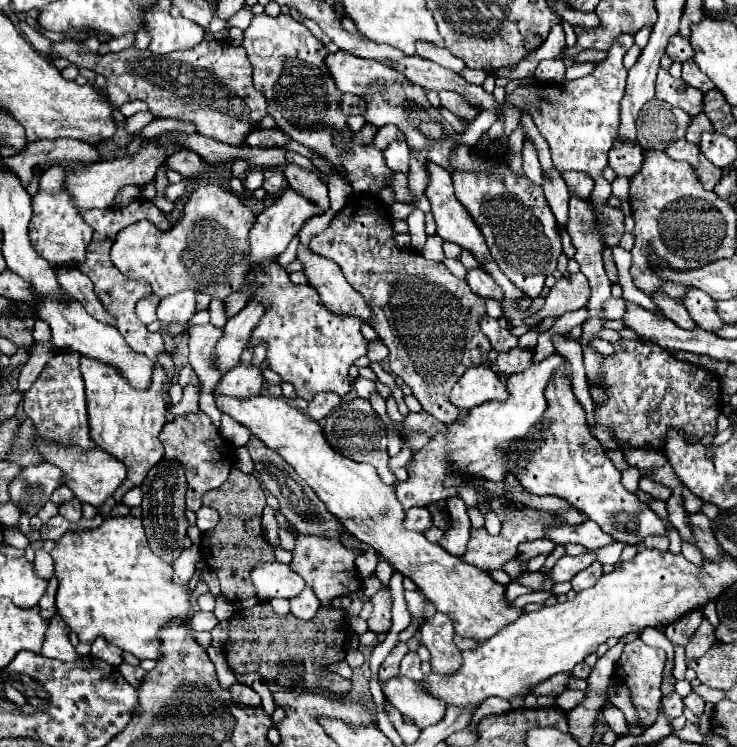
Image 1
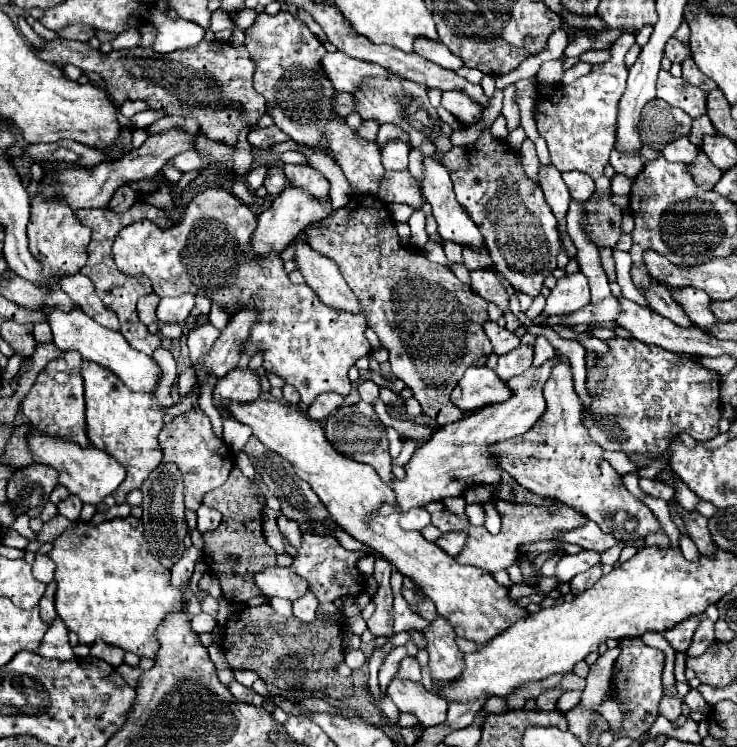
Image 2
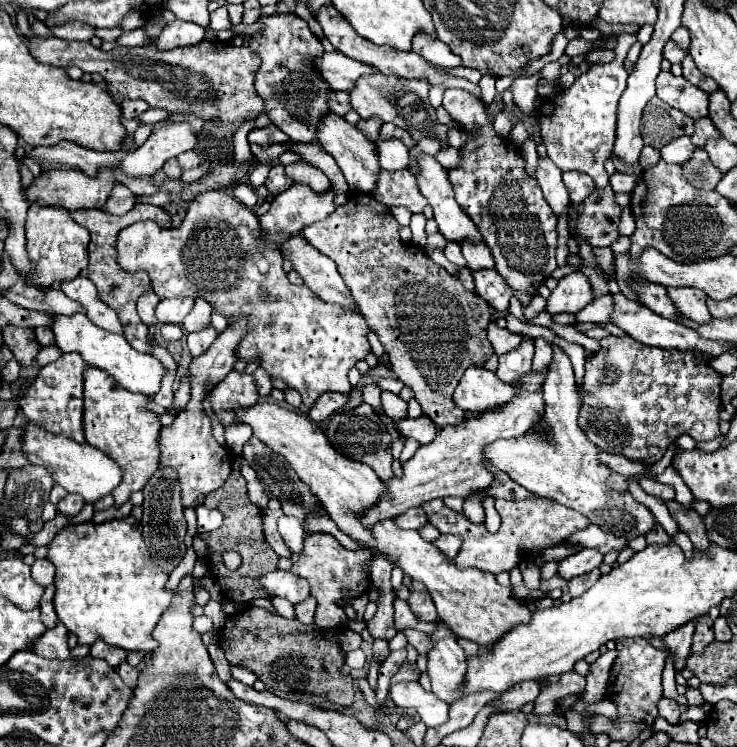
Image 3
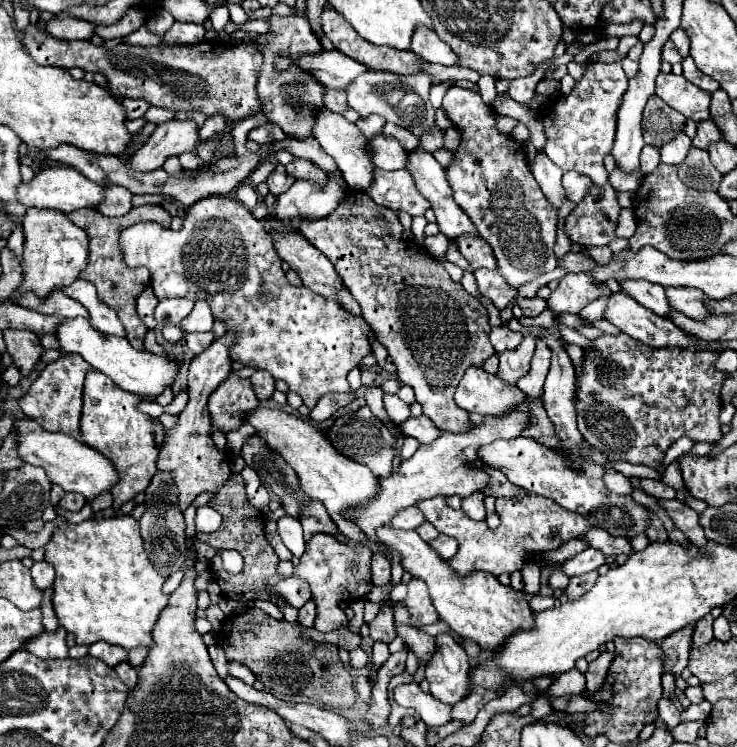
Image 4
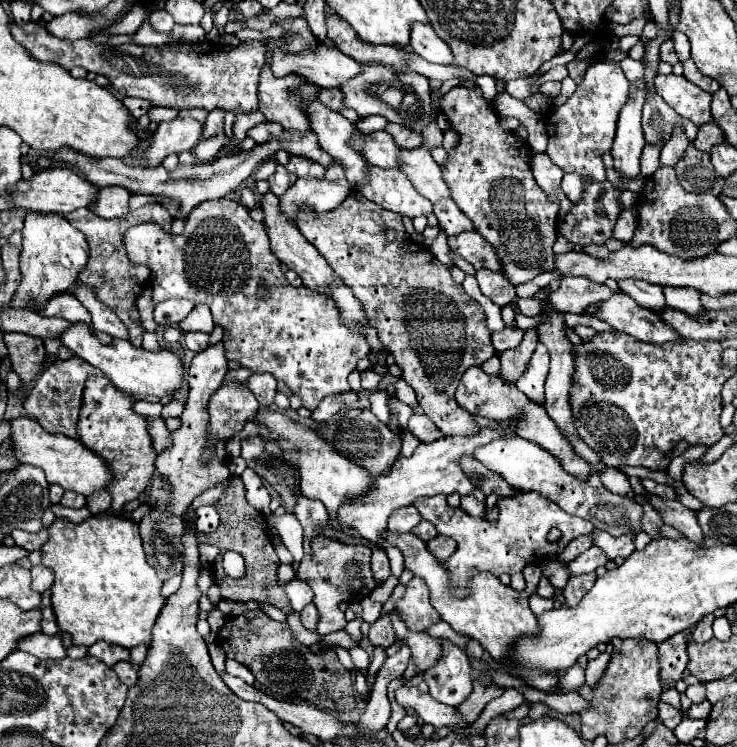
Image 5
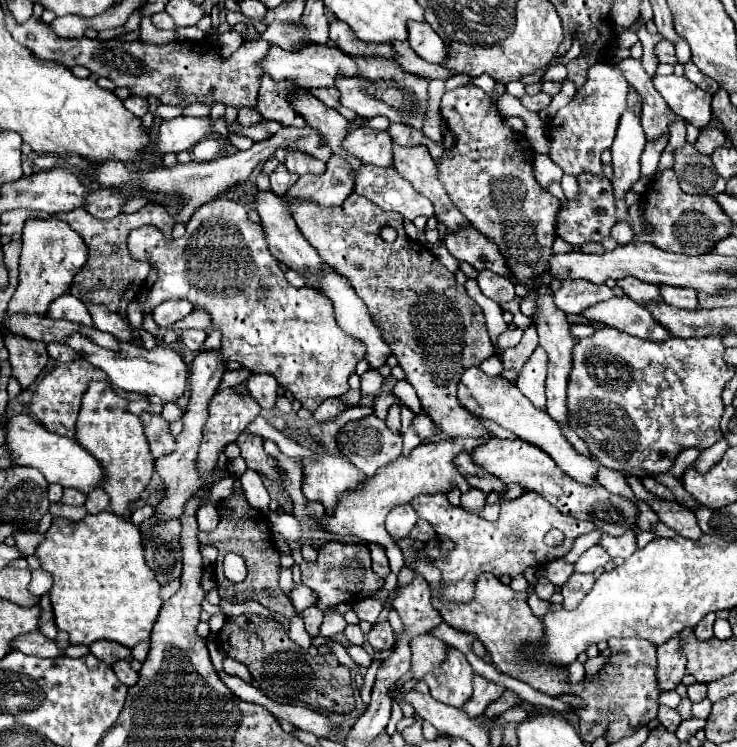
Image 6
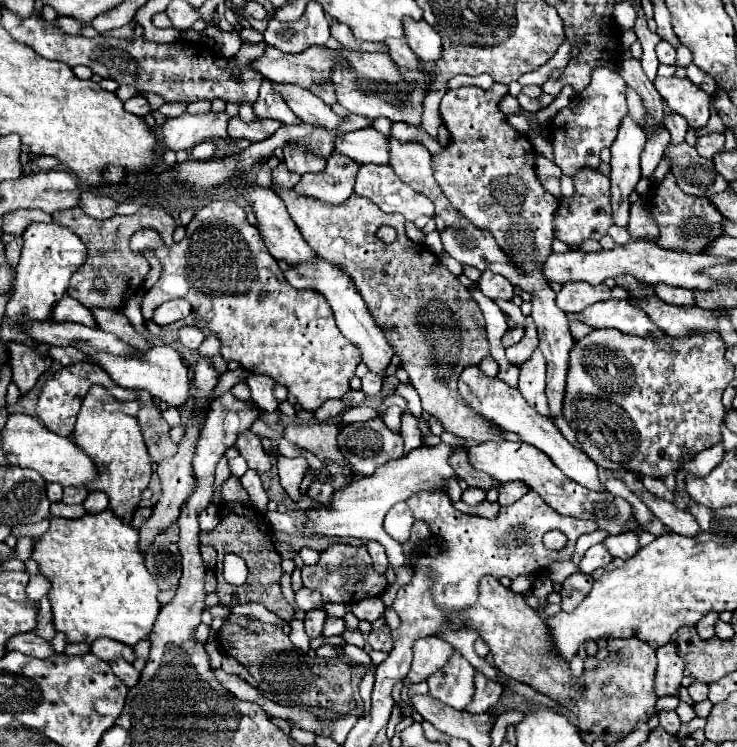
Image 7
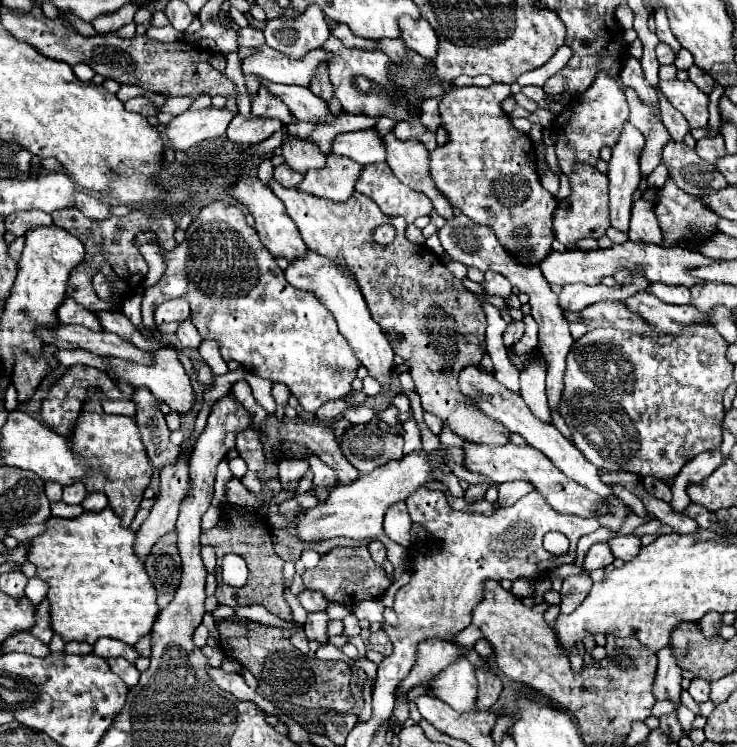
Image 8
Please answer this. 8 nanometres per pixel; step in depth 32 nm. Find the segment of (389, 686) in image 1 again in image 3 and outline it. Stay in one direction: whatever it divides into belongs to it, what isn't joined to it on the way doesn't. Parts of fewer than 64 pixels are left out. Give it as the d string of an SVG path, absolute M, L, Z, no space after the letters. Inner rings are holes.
M402 682L390 688L396 706L414 710L426 726L440 726L448 720L448 704L438 700L432 692L424 692L418 682Z

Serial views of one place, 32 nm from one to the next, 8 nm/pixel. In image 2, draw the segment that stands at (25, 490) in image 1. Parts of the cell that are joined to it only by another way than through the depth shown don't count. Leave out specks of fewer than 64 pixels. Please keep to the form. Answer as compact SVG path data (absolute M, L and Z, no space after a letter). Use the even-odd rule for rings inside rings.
M30 464L14 472L6 488L6 504L12 508L14 516L26 514L28 518L38 518L50 492L58 484L56 470L44 464Z

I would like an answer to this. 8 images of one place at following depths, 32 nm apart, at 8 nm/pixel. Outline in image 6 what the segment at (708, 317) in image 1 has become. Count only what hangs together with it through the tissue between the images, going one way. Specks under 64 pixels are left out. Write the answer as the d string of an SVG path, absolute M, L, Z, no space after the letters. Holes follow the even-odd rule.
M660 286L660 296L666 304L684 308L684 310L696 310L698 308L698 298L696 290L692 288L672 288L672 286Z

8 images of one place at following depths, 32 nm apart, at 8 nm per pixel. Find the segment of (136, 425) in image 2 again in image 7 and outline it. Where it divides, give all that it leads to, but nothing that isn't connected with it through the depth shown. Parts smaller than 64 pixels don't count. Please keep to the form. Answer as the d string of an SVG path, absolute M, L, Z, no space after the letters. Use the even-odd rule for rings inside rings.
M98 384L92 386L82 402L72 442L86 456L90 456L92 462L96 462L96 468L100 468L100 476L92 480L92 488L88 488L88 492L92 490L106 492L110 498L110 510L118 518L122 518L124 524L130 524L140 504L142 490L148 488L148 482L152 476L152 460L148 458L148 450L146 450L140 424L136 422L136 418L126 416L122 412L114 412L114 414L106 412L104 410L106 402L116 402L116 400L108 394L106 388Z

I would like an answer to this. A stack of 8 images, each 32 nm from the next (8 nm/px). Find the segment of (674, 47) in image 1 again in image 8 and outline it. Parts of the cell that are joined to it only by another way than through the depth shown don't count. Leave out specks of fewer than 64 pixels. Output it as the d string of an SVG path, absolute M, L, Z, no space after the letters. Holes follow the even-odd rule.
M662 42L656 46L656 58L660 64L674 64L674 52L670 50L670 46Z

